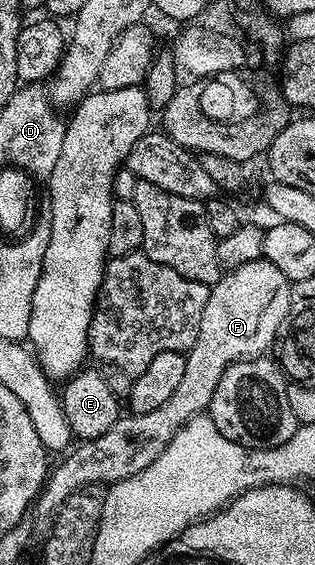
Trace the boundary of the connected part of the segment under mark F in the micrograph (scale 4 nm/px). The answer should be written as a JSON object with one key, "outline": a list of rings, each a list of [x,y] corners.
{"outline":[[[264,258],[220,274],[209,290],[209,301],[205,301],[197,341],[186,352],[185,377],[181,377],[177,393],[173,393],[173,397],[169,397],[161,409],[140,415],[124,414],[115,422],[113,429],[109,429],[109,433],[101,433],[101,437],[80,442],[79,448],[76,446],[63,457],[68,459],[61,460],[56,467],[54,464],[43,490],[39,492],[39,498],[33,504],[33,511],[53,517],[75,492],[94,488],[94,483],[119,483],[145,470],[167,448],[180,427],[210,408],[213,389],[217,389],[217,381],[221,381],[221,373],[225,373],[230,363],[236,359],[262,356],[270,352],[267,351],[270,347],[272,350],[285,321],[285,313],[289,313],[292,286],[285,273]]]}

